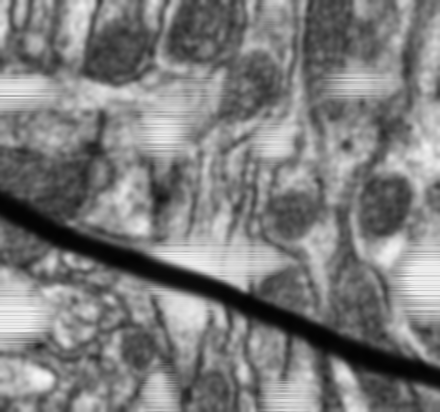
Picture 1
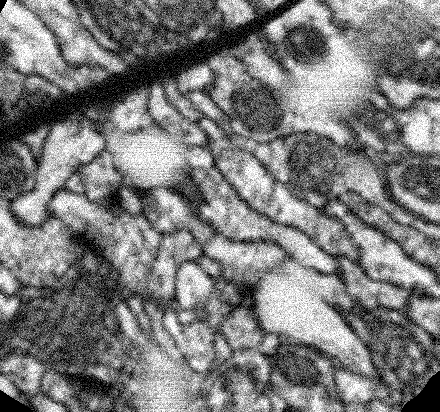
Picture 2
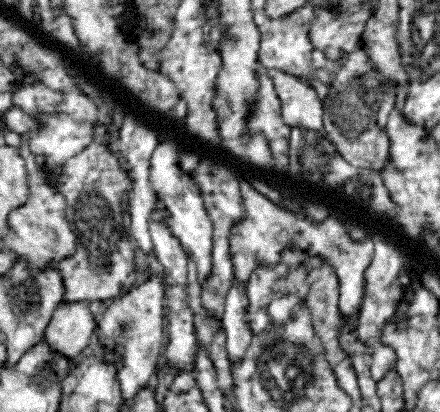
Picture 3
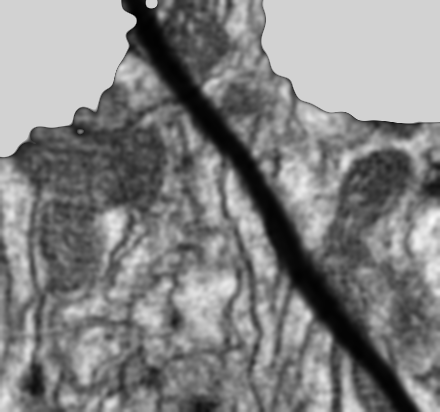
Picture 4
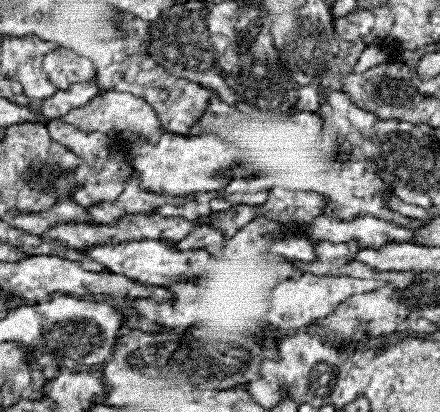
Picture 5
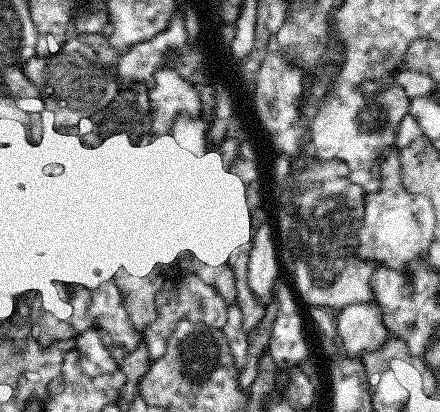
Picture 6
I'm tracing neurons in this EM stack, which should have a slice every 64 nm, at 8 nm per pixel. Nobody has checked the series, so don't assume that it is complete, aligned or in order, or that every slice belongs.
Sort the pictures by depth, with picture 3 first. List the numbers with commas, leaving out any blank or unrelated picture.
3, 6, 5, 4, 1, 2

